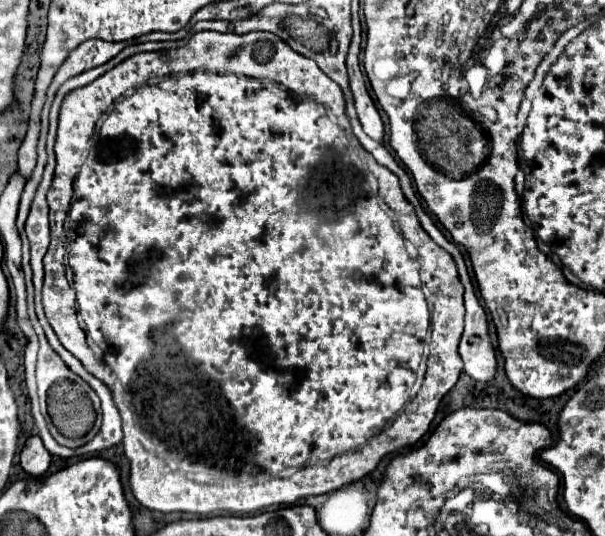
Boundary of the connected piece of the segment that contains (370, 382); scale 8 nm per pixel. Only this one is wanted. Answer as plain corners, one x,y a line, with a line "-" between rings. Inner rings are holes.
254,31
254,33
246,33
246,41
238,41
238,69
234,69
236,75
218,75
218,73
190,73
188,79
160,79
160,81
152,81
148,85
144,85
148,79
152,77
166,77
166,75
172,75
172,73
178,73
178,71
186,71
186,61
190,61
190,53
194,53
194,49
184,49
184,47
178,47
178,49
172,49
172,51
152,51
152,53
138,53
138,55
132,55
130,59
122,61
120,65
116,65
112,71
104,73
102,77
98,77
96,81
92,81
90,85
82,87
82,89
74,89
70,91
64,101
62,101
62,107
60,107
60,121
58,121
58,135
56,135
56,173
54,173
54,181
48,189
48,205
50,205
50,247
48,247
48,253
44,257
44,269
46,269
46,275
44,275
44,289
42,289
42,305
44,305
44,313
46,313
46,319
50,321
54,333
58,335
58,339
62,341
64,349
68,349
74,357
78,357
82,361
82,365
86,367
88,373
92,373
94,377
98,377
114,395
114,403
118,405
118,411
122,415
122,421
124,421
124,439
122,439
122,445
124,445
124,455
126,459
130,461
130,487
132,487
132,493
134,497
138,499
138,503
150,511
160,511
160,513
172,513
172,511
182,511
182,513
194,513
194,515
213,515
220,513
220,511
228,511
228,513
254,513
262,507
270,507
270,505
292,505
296,503
298,499
302,497
310,497
310,495
322,495
322,493
330,493
334,489
340,489
340,487
346,487
358,479
362,479
364,475
372,473
376,469
376,465
380,463
380,459
388,453
394,453
402,447
410,447
414,445
426,432
430,429
430,424
434,415
436,415
436,409
442,401
442,397
456,385
458,381
458,375
462,371
462,359
458,355
458,343
460,343
460,335
462,335
462,329
464,329
464,305
462,305
462,293
464,293
464,287
458,279
458,271
456,271
456,265
452,261
452,257
438,245
434,245
434,241
430,241
430,237
426,237
426,231
422,229
412,205
406,201
400,185
398,185
398,177
394,177
390,171
386,171
382,165
378,165
376,160
368,153
350,129
350,123
348,123
348,117
344,113
344,97
342,97
342,91
338,85
330,83
330,79
318,69
318,65
312,61
312,59
306,59
304,55
298,55
296,51
292,51
278,35
274,33
264,33
264,31
-
246,77
256,77
256,79
272,79
276,83
270,83
270,81
246,81
-
336,161
336,167
318,167
318,165
326,165
326,163
332,163
-
68,216
68,237
64,230
64,222
-
290,369
304,369
304,375
300,375
300,381
296,379
294,371
-
124,389
130,393
132,397
132,405
138,413
138,419
140,419
140,425
143,428
139,428
139,436
134,437
134,431
132,431
132,411
124,405
-
218,463
234,463
232,467
228,469
234,469
231,478
229,472
226,469
218,469
-
250,465
258,465
260,473
248,473
246,467

